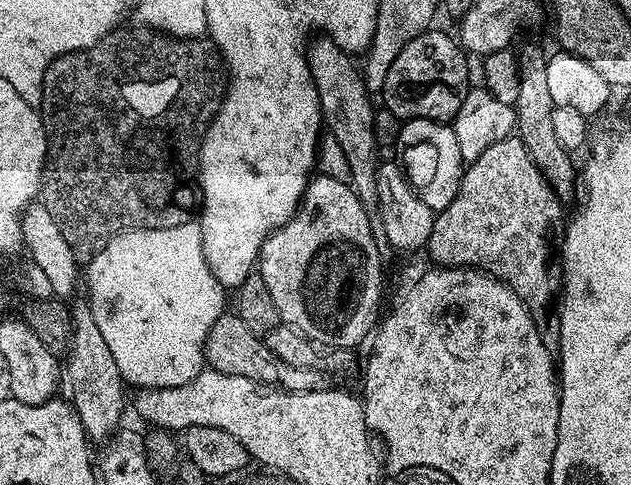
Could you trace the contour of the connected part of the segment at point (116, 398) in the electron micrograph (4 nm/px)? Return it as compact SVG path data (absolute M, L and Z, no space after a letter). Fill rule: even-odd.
M89 304L73 306L70 317L70 346L64 358L64 381L70 384L68 400L80 415L87 438L102 443L113 437L123 424L122 412L128 409L128 389L120 375L120 367L116 367L116 359L112 359L112 351L108 351L108 343L104 343L104 335L100 335L100 327L96 327L96 319L92 319Z

